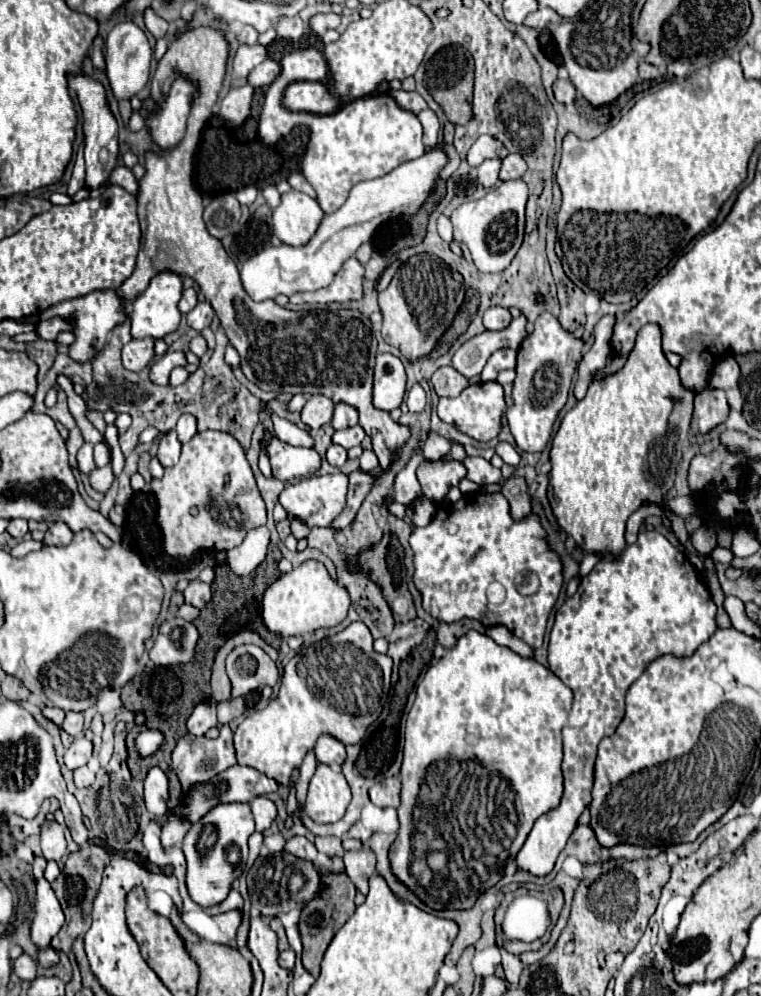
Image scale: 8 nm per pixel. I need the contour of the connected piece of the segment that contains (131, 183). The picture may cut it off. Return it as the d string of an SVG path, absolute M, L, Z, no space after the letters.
M117 165L117 167L111 171L111 175L109 175L109 183L113 183L113 185L121 185L121 187L125 187L127 191L137 193L137 179L133 177L131 169L125 167L125 165Z

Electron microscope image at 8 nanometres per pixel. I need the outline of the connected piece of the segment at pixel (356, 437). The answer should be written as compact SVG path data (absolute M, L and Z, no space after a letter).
M355 425L355 427L349 427L349 429L343 429L343 431L335 431L333 435L333 443L345 447L345 449L351 449L355 445L361 445L365 437L365 431L361 425Z

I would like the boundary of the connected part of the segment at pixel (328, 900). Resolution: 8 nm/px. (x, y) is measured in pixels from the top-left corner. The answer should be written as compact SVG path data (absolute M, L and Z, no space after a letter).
M321 875L321 883L325 883L323 893L317 899L311 899L303 905L301 917L299 917L299 933L303 941L303 965L313 975L319 977L319 963L321 957L331 943L333 935L343 927L343 923L353 915L355 911L355 885L347 875Z

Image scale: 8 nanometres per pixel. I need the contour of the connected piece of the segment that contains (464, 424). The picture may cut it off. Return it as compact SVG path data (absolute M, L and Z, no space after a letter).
M479 383L469 385L459 393L459 397L445 399L441 397L441 419L445 423L457 425L461 431L471 435L477 441L491 441L501 431L501 413L505 411L505 395L499 383Z

